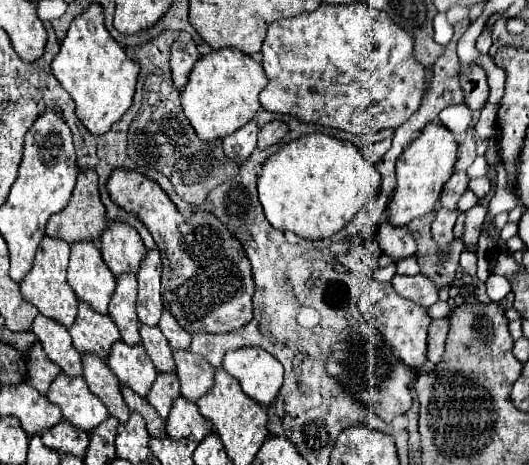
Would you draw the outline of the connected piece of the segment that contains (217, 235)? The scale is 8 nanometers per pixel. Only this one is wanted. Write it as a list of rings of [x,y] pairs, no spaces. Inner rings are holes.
[[[117,169],[107,181],[115,205],[137,215],[153,235],[163,257],[163,303],[189,333],[229,333],[253,319],[253,277],[241,243],[211,213],[183,217],[167,193],[151,179],[129,169]]]

